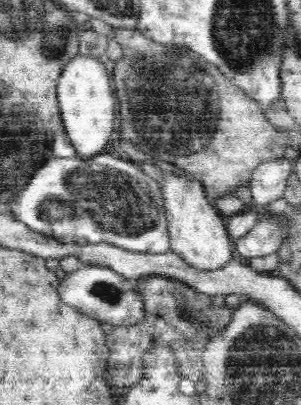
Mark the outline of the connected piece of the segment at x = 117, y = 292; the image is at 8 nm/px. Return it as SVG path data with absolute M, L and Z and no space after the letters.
M89 264L76 272L67 273L57 285L56 293L64 304L74 307L85 317L117 328L131 328L143 324L150 313L147 300L143 297L142 290L139 290L136 280L127 279L107 266Z

